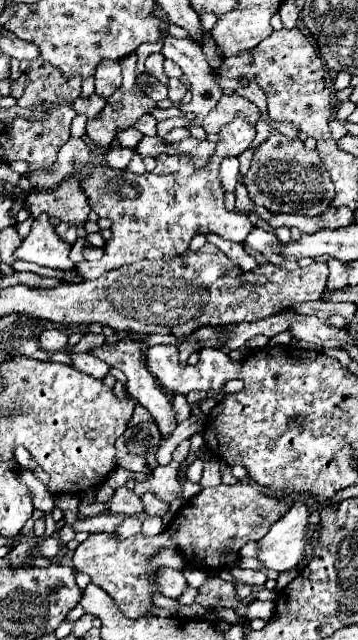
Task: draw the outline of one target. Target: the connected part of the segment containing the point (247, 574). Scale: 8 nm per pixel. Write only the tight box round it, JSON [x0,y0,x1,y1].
[230,566,266,586]

